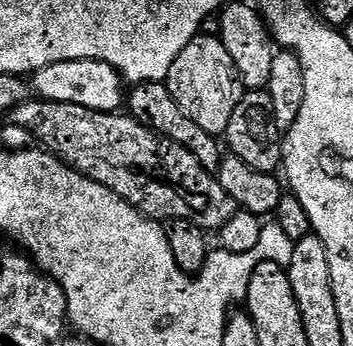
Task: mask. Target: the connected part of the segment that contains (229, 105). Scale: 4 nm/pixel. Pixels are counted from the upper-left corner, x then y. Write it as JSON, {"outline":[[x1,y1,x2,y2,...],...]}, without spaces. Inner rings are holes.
{"outline":[[200,33,184,48,181,56,177,56,166,83,169,92,173,92,173,100,177,100,181,112,185,112,189,120,205,128,205,132,223,136,233,120,233,112,237,112,237,104,241,104,245,87,225,44,214,33,207,33]]}

